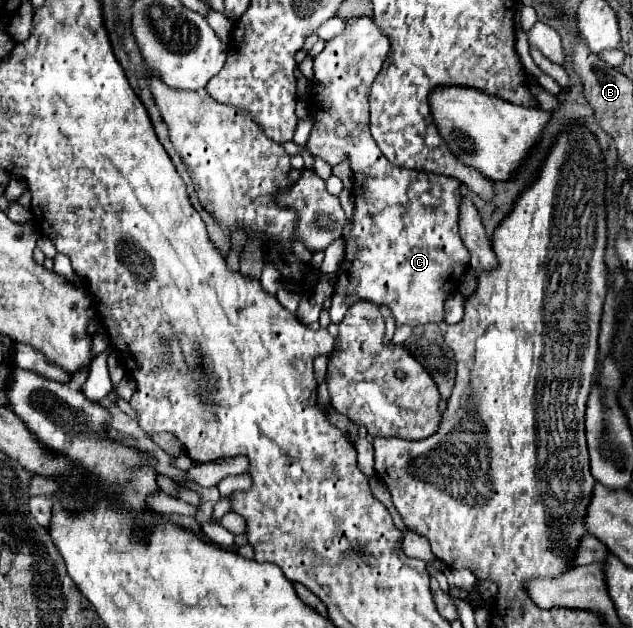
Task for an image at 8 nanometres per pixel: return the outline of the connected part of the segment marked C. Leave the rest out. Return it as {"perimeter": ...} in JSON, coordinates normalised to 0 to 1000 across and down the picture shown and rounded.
{"perimeter":[[[581,25],[547,32],[543,48],[515,67],[512,80],[496,92],[496,124],[490,140],[490,182],[496,188],[496,204],[487,217],[487,242],[509,252],[521,264],[543,255],[553,258],[559,296],[559,344],[556,369],[547,382],[547,404],[528,443],[528,468],[521,487],[521,510],[537,516],[547,494],[562,478],[585,478],[597,487],[616,490],[626,519],[670,519],[679,513],[698,516],[701,481],[711,468],[724,462],[724,452],[739,427],[742,404],[724,369],[724,338],[727,338],[727,290],[711,280],[673,277],[632,268],[616,261],[600,242],[581,204],[581,150],[591,124],[603,111],[613,89],[616,67],[594,45],[591,32]]]}

